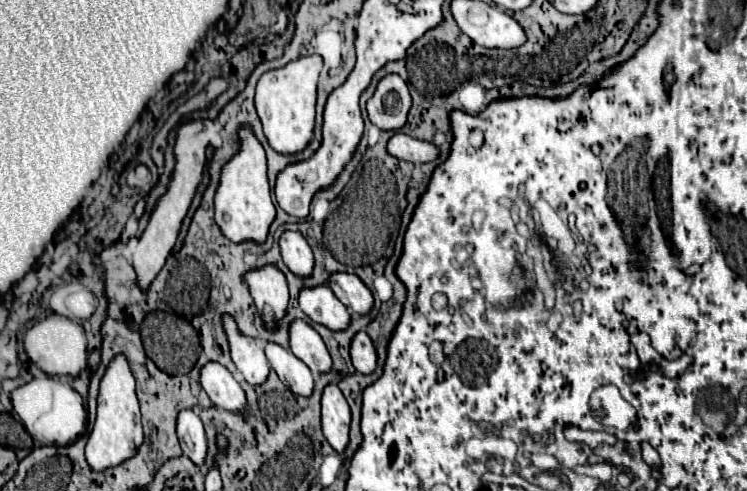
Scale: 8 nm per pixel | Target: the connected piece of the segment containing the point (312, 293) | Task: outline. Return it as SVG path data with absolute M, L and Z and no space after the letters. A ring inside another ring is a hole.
M325 284L301 288L299 306L313 322L323 324L331 330L343 330L351 320L347 308L335 298L335 294Z

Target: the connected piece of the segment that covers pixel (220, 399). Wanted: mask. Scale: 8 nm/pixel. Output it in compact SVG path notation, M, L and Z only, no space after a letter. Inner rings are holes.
M207 362L199 370L199 382L211 402L223 410L243 410L247 400L245 392L233 374L219 362Z

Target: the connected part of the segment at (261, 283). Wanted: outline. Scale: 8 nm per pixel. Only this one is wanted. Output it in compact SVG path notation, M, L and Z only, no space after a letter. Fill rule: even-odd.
M265 264L261 268L251 268L243 274L243 278L263 322L271 328L273 322L285 314L289 302L289 290L283 272L275 264Z

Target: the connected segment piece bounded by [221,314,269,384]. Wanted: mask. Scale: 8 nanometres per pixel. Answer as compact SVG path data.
M223 314L221 324L223 324L225 336L229 340L231 358L235 362L237 370L243 374L243 378L249 384L263 384L269 374L269 364L267 364L263 348L257 346L255 338L239 332L237 322L231 314Z

